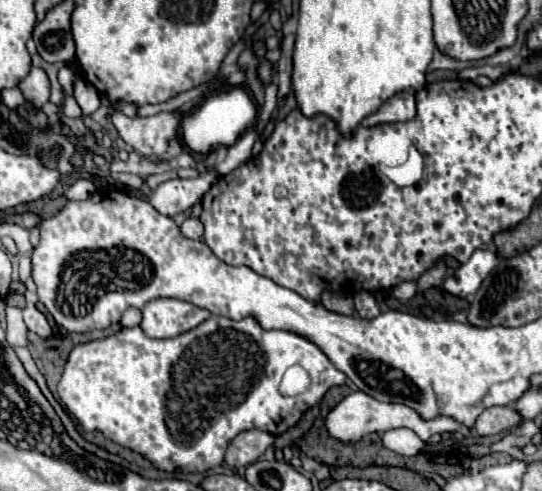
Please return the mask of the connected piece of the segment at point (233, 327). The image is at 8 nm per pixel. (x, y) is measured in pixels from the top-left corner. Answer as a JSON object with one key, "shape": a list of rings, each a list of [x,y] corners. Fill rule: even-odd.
{"shape":[[[210,316],[200,326],[176,338],[154,340],[148,338],[140,326],[134,326],[104,340],[76,346],[60,378],[58,398],[84,432],[102,432],[120,446],[126,446],[148,458],[158,470],[204,474],[224,462],[228,444],[240,432],[256,428],[280,436],[292,428],[308,408],[320,402],[332,386],[340,386],[344,380],[346,376],[334,368],[328,356],[316,344],[298,334],[286,330],[262,330],[252,318],[236,322],[224,316]]]}

